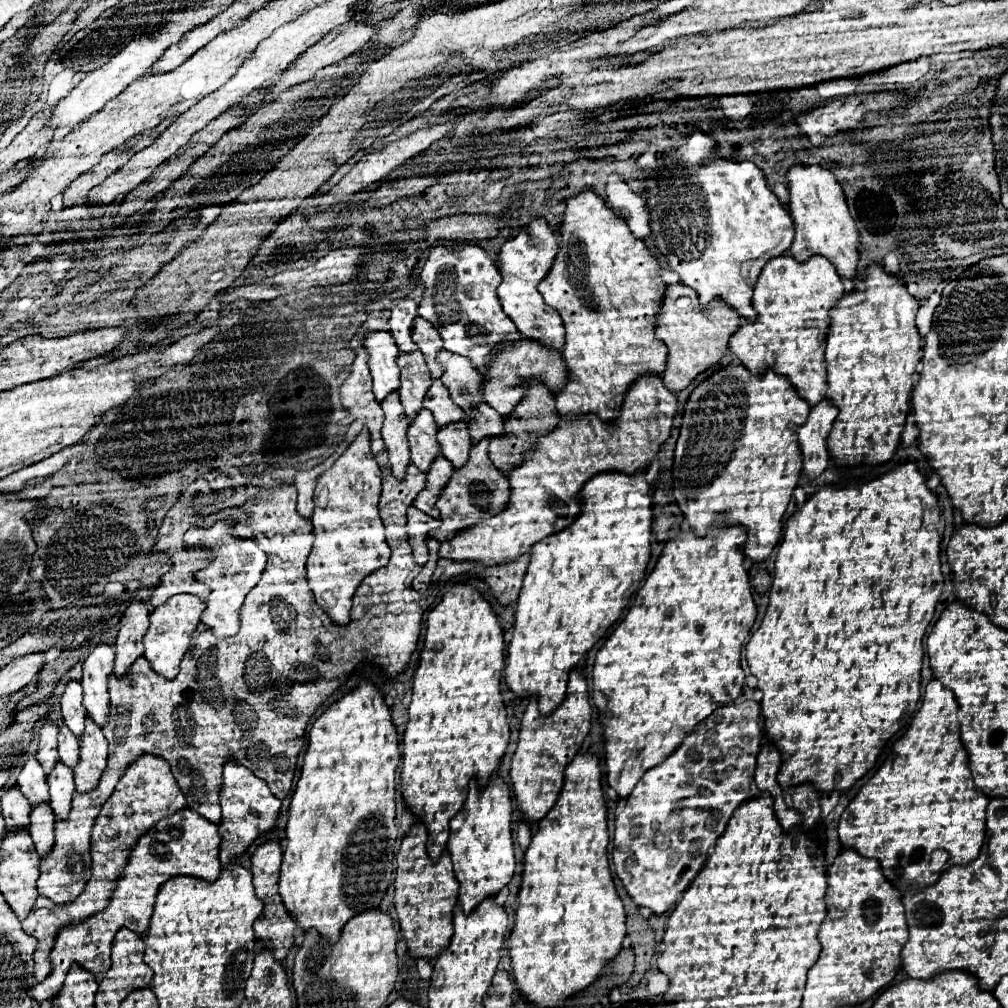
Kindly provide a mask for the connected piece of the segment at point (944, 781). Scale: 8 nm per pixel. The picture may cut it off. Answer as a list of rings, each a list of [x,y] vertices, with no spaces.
[[[938,679],[926,685],[922,707],[914,715],[906,735],[892,745],[892,753],[892,763],[888,763],[888,767],[884,763],[842,813],[838,837],[842,847],[854,849],[862,853],[862,857],[876,859],[884,877],[904,893],[908,889],[926,889],[938,881],[928,869],[930,855],[936,849],[948,851],[948,867],[966,865],[978,857],[986,833],[988,797],[976,789],[976,781],[986,779],[974,779],[968,769],[968,755],[960,741],[960,709],[956,697]]]

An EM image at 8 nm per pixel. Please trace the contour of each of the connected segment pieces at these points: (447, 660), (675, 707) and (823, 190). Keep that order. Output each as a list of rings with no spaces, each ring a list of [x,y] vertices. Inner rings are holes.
[[[454,585],[428,615],[424,649],[420,665],[414,675],[412,703],[408,709],[408,723],[404,731],[402,767],[400,767],[400,791],[406,807],[428,829],[426,851],[432,861],[438,861],[446,849],[450,835],[450,819],[464,807],[468,783],[476,779],[480,785],[488,785],[488,779],[496,773],[506,747],[510,743],[510,729],[506,719],[506,707],[500,693],[504,669],[504,631],[498,617],[492,613],[490,603],[472,585]]]
[[[740,525],[714,527],[708,531],[708,535],[704,539],[696,537],[692,531],[680,531],[676,539],[672,539],[664,545],[662,555],[660,555],[654,571],[644,581],[646,585],[638,591],[634,605],[630,607],[626,617],[620,621],[620,625],[606,639],[606,643],[602,645],[602,649],[596,655],[596,663],[594,663],[594,671],[592,671],[592,679],[594,679],[592,681],[592,701],[598,707],[598,717],[604,727],[604,751],[606,751],[606,769],[608,769],[606,779],[608,779],[608,785],[618,793],[620,799],[624,799],[632,793],[632,789],[636,787],[636,781],[640,781],[640,777],[648,769],[660,765],[660,761],[664,761],[664,757],[668,757],[668,753],[674,753],[684,743],[684,737],[692,731],[692,727],[696,727],[700,721],[710,717],[718,707],[732,705],[742,693],[744,671],[740,667],[740,655],[742,655],[742,645],[746,643],[746,637],[750,635],[750,629],[756,619],[756,605],[752,599],[750,579],[744,569],[744,553],[742,553],[744,541],[746,541],[746,529]]]
[[[796,165],[788,171],[788,189],[790,189],[790,215],[796,227],[796,237],[790,247],[796,261],[808,261],[808,257],[822,255],[826,257],[844,279],[856,279],[858,275],[858,243],[860,233],[856,233],[856,223],[848,213],[844,193],[836,183],[836,177],[820,165]]]

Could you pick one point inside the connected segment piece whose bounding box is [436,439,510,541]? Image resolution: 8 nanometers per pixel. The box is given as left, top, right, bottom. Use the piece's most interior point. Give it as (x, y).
(478, 490)

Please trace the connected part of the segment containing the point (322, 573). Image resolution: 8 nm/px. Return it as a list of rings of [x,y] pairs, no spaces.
[[[362,429],[346,453],[316,483],[316,509],[312,515],[316,541],[306,563],[308,587],[316,603],[336,625],[348,625],[352,597],[364,577],[390,561],[390,547],[378,515],[380,475],[382,471],[370,451],[370,433]]]

